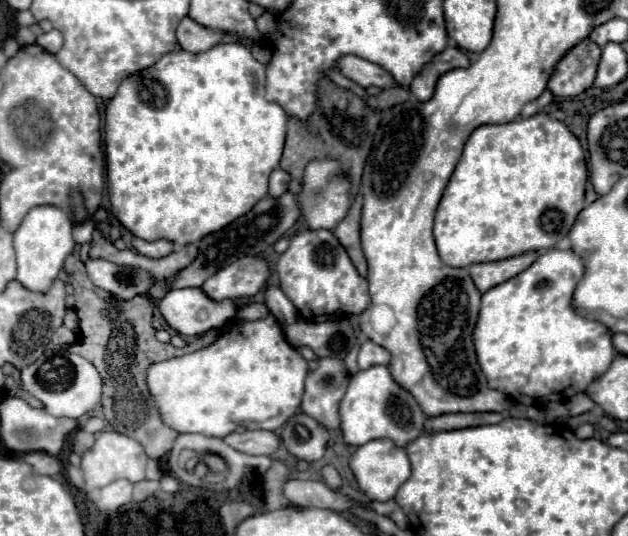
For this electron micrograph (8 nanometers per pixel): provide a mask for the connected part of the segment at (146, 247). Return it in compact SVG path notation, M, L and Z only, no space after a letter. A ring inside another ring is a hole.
M133 238L133 248L147 258L163 258L163 256L169 256L173 252L173 244L167 242L167 240L145 242L145 240L139 240L139 238Z

